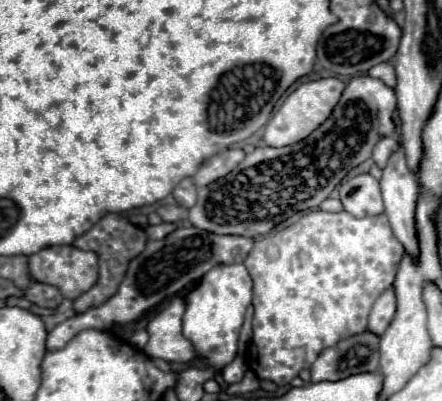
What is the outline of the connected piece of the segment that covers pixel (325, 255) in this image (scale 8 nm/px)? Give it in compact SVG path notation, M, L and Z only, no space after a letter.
M311 211L307 215L303 215L297 223L293 223L291 227L285 227L273 235L267 235L267 237L261 237L261 239L255 239L255 245L251 249L251 253L247 255L247 259L229 259L233 263L221 264L221 265L245 265L251 279L253 279L253 307L255 307L255 315L253 315L253 343L251 343L251 353L249 353L249 367L257 373L259 379L269 379L277 385L289 385L293 377L299 375L301 369L309 369L313 365L313 361L317 359L317 355L327 349L327 347L333 347L335 343L343 341L343 339L349 339L351 335L357 335L357 333L363 333L367 329L367 317L369 317L369 311L375 303L375 299L395 281L395 273L397 273L397 265L399 261L403 259L405 255L405 249L403 245L395 239L393 231L391 231L391 225L389 225L389 219L387 215L377 215L377 217L363 217L363 219L357 219L353 217L351 213L347 211L339 211L339 213L327 213L327 211Z

